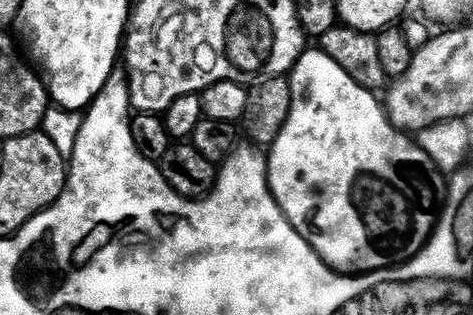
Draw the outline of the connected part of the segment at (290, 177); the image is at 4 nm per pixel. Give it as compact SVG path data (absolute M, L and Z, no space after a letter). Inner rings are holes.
M320 49L306 50L298 63L293 66L291 74L288 76L293 94L293 105L288 120L285 123L283 133L271 144L268 152L269 161L269 188L273 190L273 196L281 212L289 218L296 231L308 239L314 251L333 268L334 271L342 273L368 273L370 271L383 271L387 267L395 267L399 263L404 263L407 259L423 250L425 244L429 242L437 225L437 220L447 202L447 179L436 161L432 159L421 147L416 138L410 137L401 128L394 125L392 119L387 114L387 107L384 102L377 100L378 96L374 92L368 91L359 81L355 81L332 59L327 52Z

